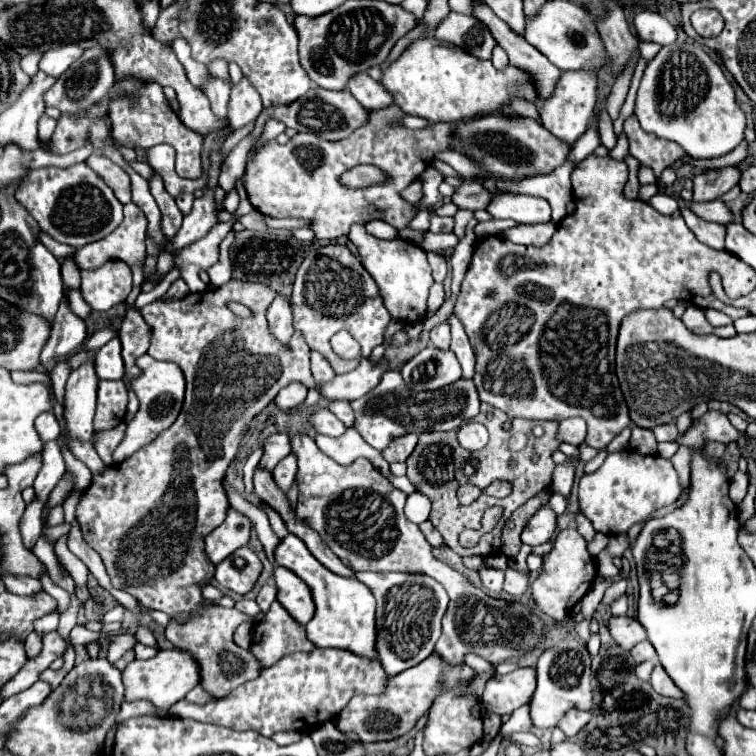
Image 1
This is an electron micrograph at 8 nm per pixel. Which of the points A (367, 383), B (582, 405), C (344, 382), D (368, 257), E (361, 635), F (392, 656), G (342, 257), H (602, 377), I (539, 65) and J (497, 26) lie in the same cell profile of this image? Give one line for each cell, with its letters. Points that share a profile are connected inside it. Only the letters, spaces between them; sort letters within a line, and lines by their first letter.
A C
B H
D
E
F
G
I J

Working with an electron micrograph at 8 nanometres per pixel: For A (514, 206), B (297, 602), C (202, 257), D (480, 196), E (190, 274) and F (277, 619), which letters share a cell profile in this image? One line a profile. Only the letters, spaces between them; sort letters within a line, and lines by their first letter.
A
B
C E
D
F

